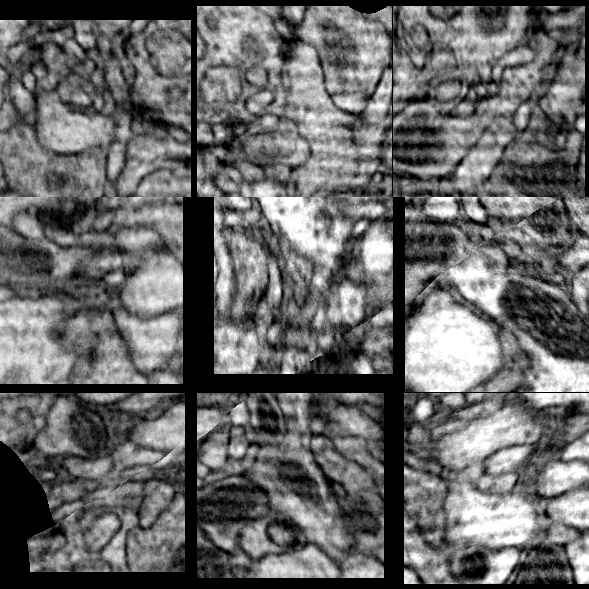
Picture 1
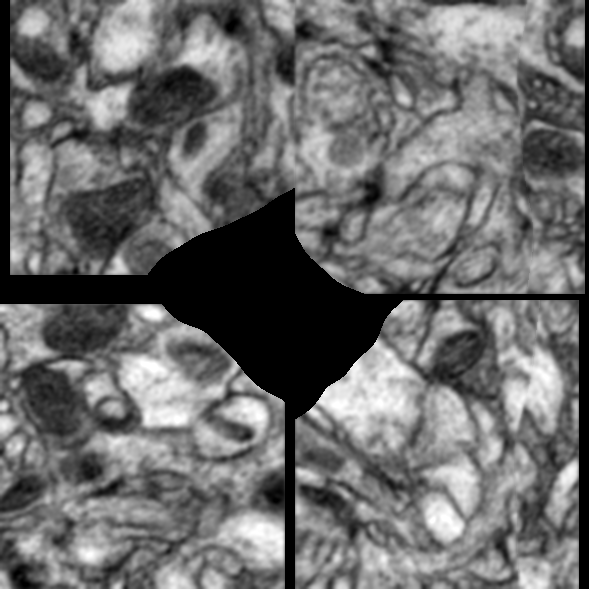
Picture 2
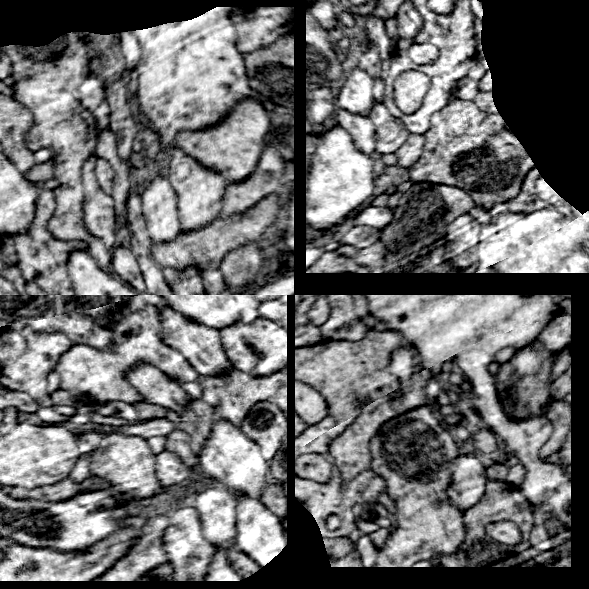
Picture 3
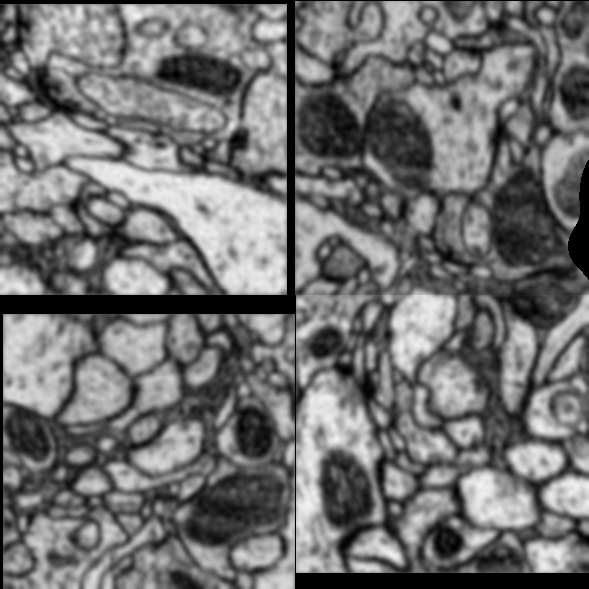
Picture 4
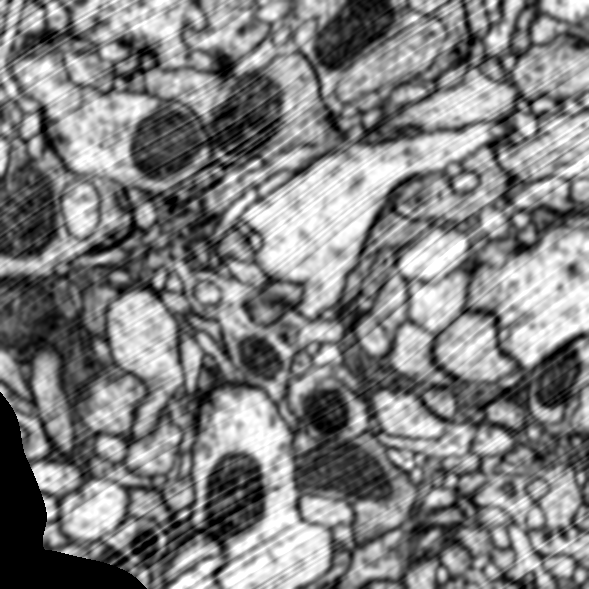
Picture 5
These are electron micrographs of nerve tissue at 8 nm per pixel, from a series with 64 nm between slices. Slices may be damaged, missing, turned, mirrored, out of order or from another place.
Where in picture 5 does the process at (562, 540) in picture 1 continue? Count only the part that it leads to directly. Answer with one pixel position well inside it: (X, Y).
(49, 536)

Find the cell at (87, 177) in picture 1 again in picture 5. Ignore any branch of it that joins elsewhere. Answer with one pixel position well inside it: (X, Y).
(562, 70)

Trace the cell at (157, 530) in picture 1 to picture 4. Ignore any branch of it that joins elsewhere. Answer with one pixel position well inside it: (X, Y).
(169, 576)

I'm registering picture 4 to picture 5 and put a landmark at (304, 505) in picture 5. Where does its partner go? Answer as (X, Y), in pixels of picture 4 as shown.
(280, 545)

